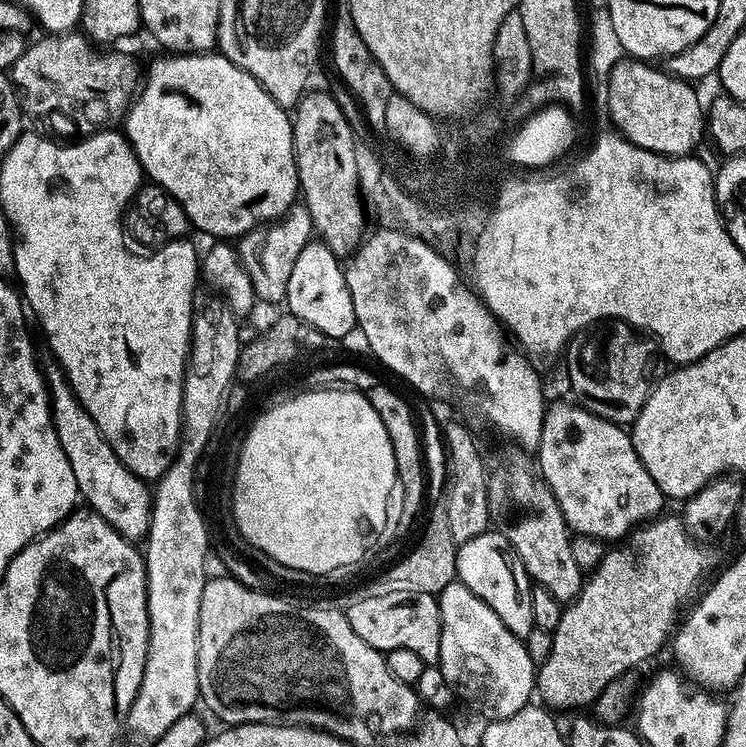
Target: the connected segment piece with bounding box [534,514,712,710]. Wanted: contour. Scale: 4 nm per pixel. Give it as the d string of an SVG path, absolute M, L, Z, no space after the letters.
M661 514L633 528L619 541L618 546L609 547L599 564L591 569L590 575L583 581L575 600L563 609L561 620L552 632L550 658L539 665L534 685L538 696L541 696L539 699L549 709L584 710L587 704L588 707L595 705L596 699L611 680L631 673L631 668L650 659L667 640L669 643L681 615L680 607L688 599L693 599L692 591L699 586L704 571L711 566L712 556L701 541L688 533L679 515L668 515Z

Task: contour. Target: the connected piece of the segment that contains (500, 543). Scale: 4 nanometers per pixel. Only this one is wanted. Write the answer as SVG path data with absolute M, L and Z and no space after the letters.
M501 531L483 532L457 547L455 579L467 586L475 596L482 598L482 602L486 602L486 606L490 606L490 610L502 618L515 636L528 636L536 627L532 613L533 581Z

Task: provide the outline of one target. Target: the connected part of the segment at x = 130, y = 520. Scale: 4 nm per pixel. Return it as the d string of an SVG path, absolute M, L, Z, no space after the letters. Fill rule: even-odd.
M59 363L44 364L42 371L48 385L48 394L52 405L52 424L62 442L62 450L74 470L74 482L77 493L88 499L87 507L98 513L115 532L119 532L129 542L143 541L148 534L150 517L153 514L153 501L149 493L139 492L137 477L121 462L118 454L108 444L108 439L98 430L98 422L82 406L80 399L65 379ZM124 480L124 485L120 485Z

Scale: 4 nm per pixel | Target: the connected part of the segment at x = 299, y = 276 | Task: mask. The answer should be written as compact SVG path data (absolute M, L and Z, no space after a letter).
M309 242L298 254L298 262L294 262L294 271L290 274L288 283L288 294L286 297L287 311L291 315L302 318L306 323L324 333L325 337L336 339L336 342L343 341L346 334L350 334L358 324L358 305L351 290L348 289L348 277L345 269L340 269L341 261L323 242Z

